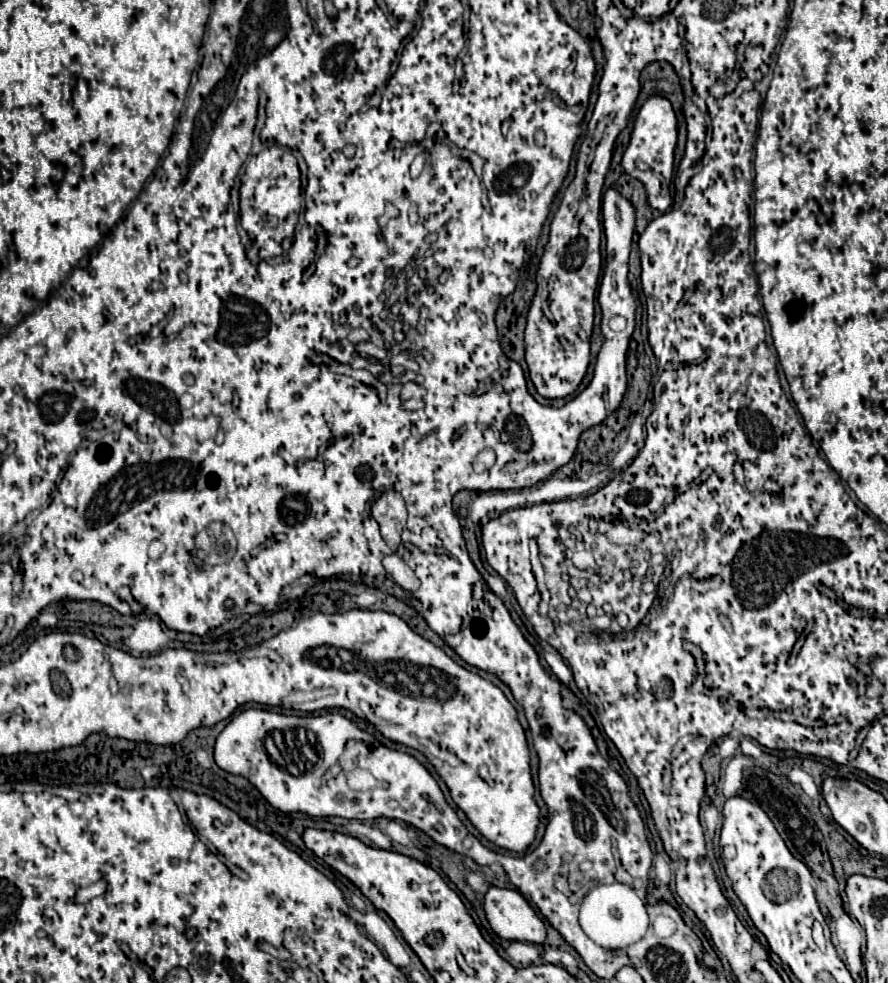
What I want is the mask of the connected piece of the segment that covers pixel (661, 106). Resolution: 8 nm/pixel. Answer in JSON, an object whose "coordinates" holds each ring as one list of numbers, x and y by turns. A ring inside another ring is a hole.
{"coordinates":[[650,97,638,111,634,121,634,131,630,135,630,145,624,151,622,167,628,175,642,181,648,193,648,203,652,209,666,211,672,205,670,181,674,173,674,149,676,149,676,115,668,99]]}

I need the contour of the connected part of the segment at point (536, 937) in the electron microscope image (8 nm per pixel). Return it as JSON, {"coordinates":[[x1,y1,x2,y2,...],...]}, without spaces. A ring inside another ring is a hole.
{"coordinates":[[490,887,484,897,484,911,492,931,508,941,544,943,546,925,530,903,514,889]]}

